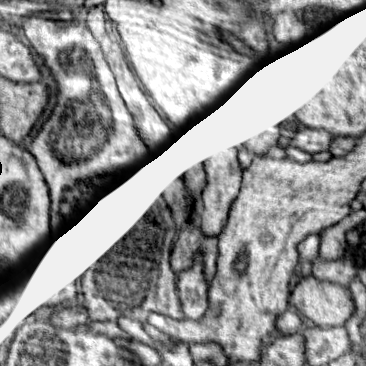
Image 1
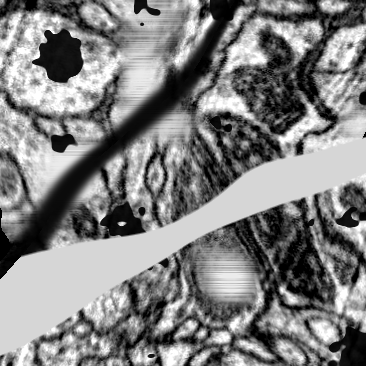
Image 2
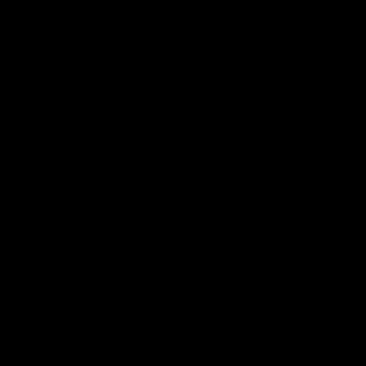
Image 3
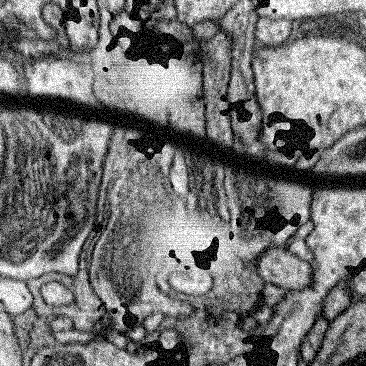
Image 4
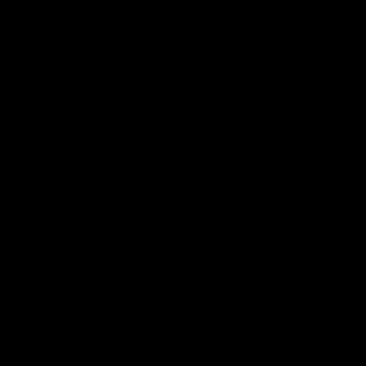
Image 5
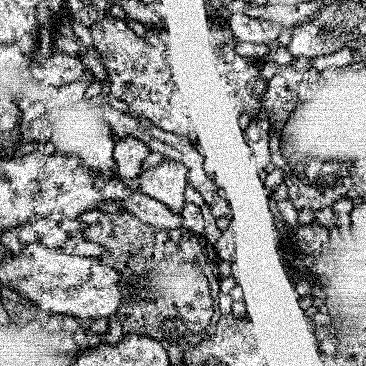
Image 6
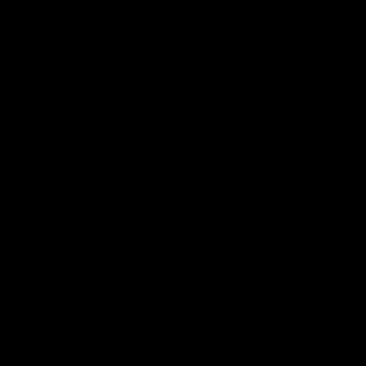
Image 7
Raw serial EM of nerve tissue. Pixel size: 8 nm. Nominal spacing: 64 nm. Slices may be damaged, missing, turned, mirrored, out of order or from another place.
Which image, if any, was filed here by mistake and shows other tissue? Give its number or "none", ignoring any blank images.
6

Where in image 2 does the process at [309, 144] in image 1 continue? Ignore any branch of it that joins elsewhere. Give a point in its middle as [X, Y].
[85, 130]

